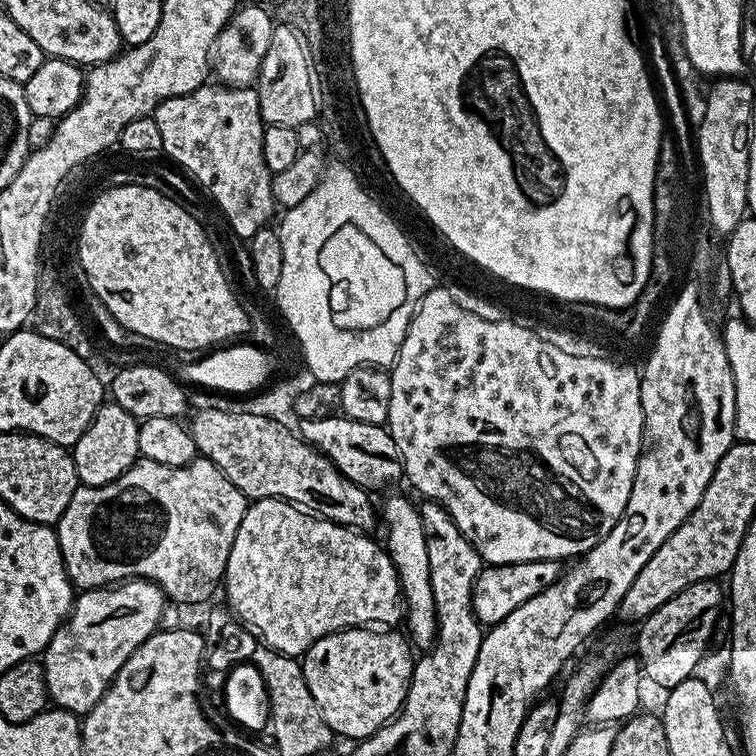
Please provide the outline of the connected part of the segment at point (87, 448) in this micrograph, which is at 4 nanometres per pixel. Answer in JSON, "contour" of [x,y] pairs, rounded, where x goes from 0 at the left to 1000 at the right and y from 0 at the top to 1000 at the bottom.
{"contour":[[[139,532],[124,548],[119,563],[103,579],[101,587],[94,589],[93,597],[101,618],[101,632],[107,642],[128,646],[156,634],[172,616],[179,614],[185,603],[183,590],[183,569],[185,557],[173,550],[161,537]]]}

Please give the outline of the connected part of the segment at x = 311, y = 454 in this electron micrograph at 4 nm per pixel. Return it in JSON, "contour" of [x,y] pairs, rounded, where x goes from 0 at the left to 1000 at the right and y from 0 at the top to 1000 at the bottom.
{"contour":[[[265,540],[255,544],[251,570],[261,599],[283,611],[315,648],[335,661],[381,661],[430,688],[455,693],[474,704],[491,705],[500,693],[500,672],[492,668],[488,647],[463,638],[434,603],[406,587],[380,560],[302,540]]]}

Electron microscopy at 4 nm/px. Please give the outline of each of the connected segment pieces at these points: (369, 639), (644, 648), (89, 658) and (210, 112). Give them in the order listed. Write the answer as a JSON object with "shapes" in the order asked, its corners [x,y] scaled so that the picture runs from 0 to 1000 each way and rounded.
{"shapes":[[[[478,828],[475,831],[455,831],[450,836],[439,836],[435,841],[421,844],[421,849],[415,849],[407,856],[406,862],[399,869],[402,880],[402,896],[405,897],[405,907],[410,913],[410,918],[415,923],[415,929],[421,929],[421,934],[426,939],[426,950],[437,960],[437,966],[446,975],[456,974],[464,981],[475,981],[492,974],[501,966],[505,959],[522,950],[529,935],[534,933],[534,925],[540,917],[540,909],[545,901],[545,885],[548,882],[548,864],[546,853],[542,851],[538,840],[524,837],[524,833],[493,833],[487,828]]],[[[947,767],[918,770],[902,780],[886,796],[865,807],[845,827],[847,837],[839,841],[840,866],[844,869],[849,889],[869,905],[874,913],[897,907],[897,902],[910,899],[922,888],[926,872],[942,847],[942,835],[947,831],[947,819],[952,815],[952,803],[959,803],[960,783],[951,778]]],[[[176,765],[165,767],[156,772],[149,772],[142,778],[118,778],[107,782],[104,787],[95,795],[95,808],[90,812],[90,819],[79,827],[78,833],[71,839],[71,844],[66,844],[62,857],[56,864],[56,877],[58,880],[58,901],[63,909],[65,927],[73,935],[85,937],[89,942],[99,942],[102,944],[115,944],[127,930],[138,922],[138,915],[148,905],[149,897],[156,892],[156,886],[161,886],[161,881],[172,870],[172,865],[177,865],[177,860],[183,860],[188,854],[188,849],[193,849],[201,843],[202,836],[213,829],[212,813],[217,810],[217,799],[220,800],[220,790],[217,782],[208,772],[189,765]]],[[[272,108],[251,124],[220,130],[209,139],[204,152],[209,172],[214,176],[216,205],[239,217],[280,258],[282,267],[296,279],[303,299],[319,312],[319,319],[325,320],[341,310],[341,304],[356,300],[358,291],[354,290],[360,279],[366,279],[368,271],[360,255],[362,229],[352,220],[352,209],[347,209],[347,177],[352,165],[344,149],[337,115],[310,116]]]]}

